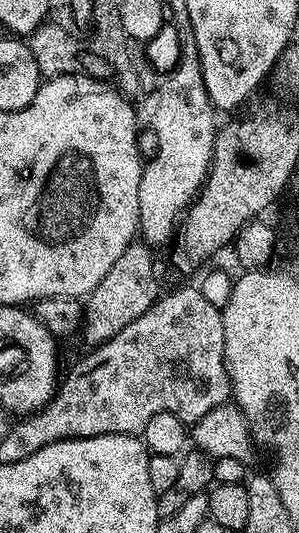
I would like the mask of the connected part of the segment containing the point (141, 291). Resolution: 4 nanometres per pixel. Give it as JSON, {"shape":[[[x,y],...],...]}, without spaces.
{"shape":[[[144,243],[128,245],[126,251],[122,251],[118,263],[114,263],[114,267],[110,267],[110,271],[106,271],[106,279],[102,279],[102,283],[98,283],[98,287],[94,287],[94,291],[88,294],[86,304],[82,309],[82,334],[84,333],[84,341],[88,347],[103,345],[111,337],[118,335],[118,331],[122,331],[122,327],[134,323],[134,319],[138,319],[138,315],[146,315],[149,307],[161,296],[162,288],[160,289],[160,281],[156,278],[156,265],[152,262],[151,252],[153,253],[153,250]]]}

